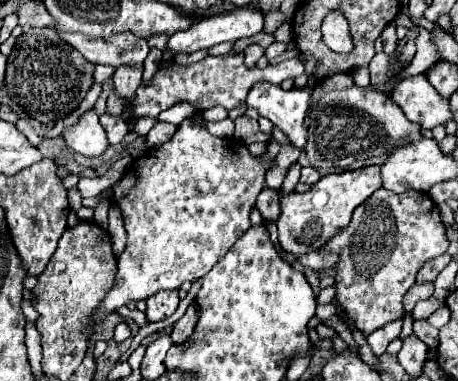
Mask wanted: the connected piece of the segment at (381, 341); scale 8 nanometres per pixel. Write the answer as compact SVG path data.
M397 319L397 321L393 321L393 323L383 325L383 327L377 329L373 335L367 335L367 337L365 337L367 343L371 345L375 357L381 357L381 355L385 353L387 345L389 345L393 339L399 337L399 333L401 333L401 325L403 325L403 321Z

